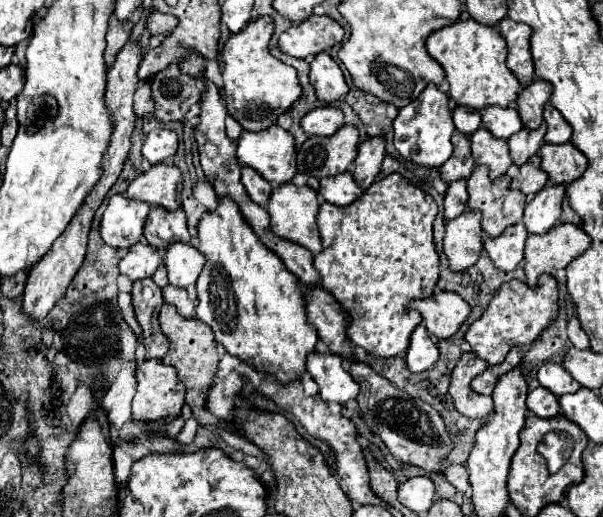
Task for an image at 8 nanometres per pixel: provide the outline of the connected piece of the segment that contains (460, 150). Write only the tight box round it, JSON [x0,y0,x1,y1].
[440,133,474,183]

